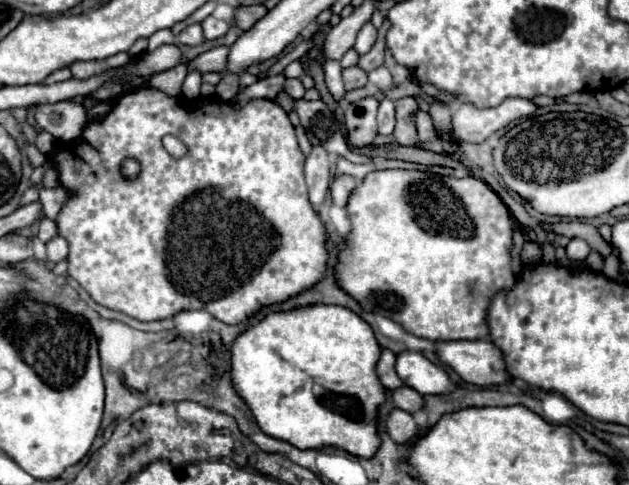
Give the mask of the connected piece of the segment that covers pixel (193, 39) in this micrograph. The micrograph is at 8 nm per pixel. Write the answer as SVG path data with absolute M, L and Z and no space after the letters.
M191 24L191 26L187 26L187 28L177 36L177 40L179 40L181 44L187 44L187 46L201 44L201 42L205 40L203 30L201 30L201 24Z

